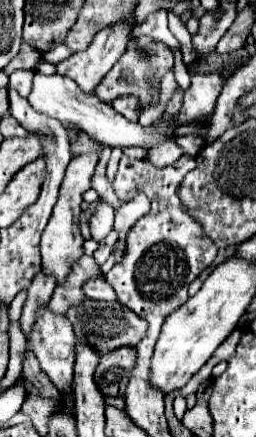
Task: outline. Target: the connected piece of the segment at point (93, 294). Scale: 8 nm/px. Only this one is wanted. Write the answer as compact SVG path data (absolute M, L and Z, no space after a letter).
M89 278L83 284L83 292L87 298L93 298L93 300L117 300L117 294L113 292L111 284L103 278Z

